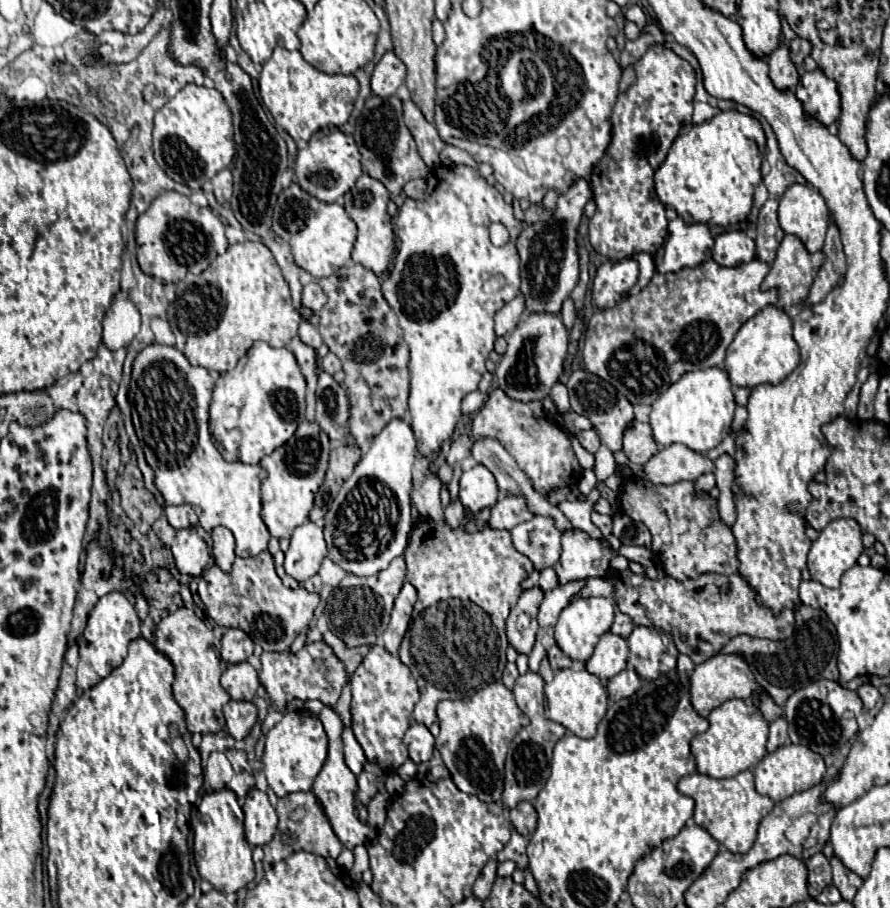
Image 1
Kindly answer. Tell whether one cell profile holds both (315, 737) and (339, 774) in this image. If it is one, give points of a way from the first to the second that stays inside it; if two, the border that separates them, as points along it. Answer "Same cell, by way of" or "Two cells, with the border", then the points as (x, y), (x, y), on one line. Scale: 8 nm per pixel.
Two cells, with the border (311, 792), (313, 783), (321, 772), (328, 755), (328, 737), (319, 716)

